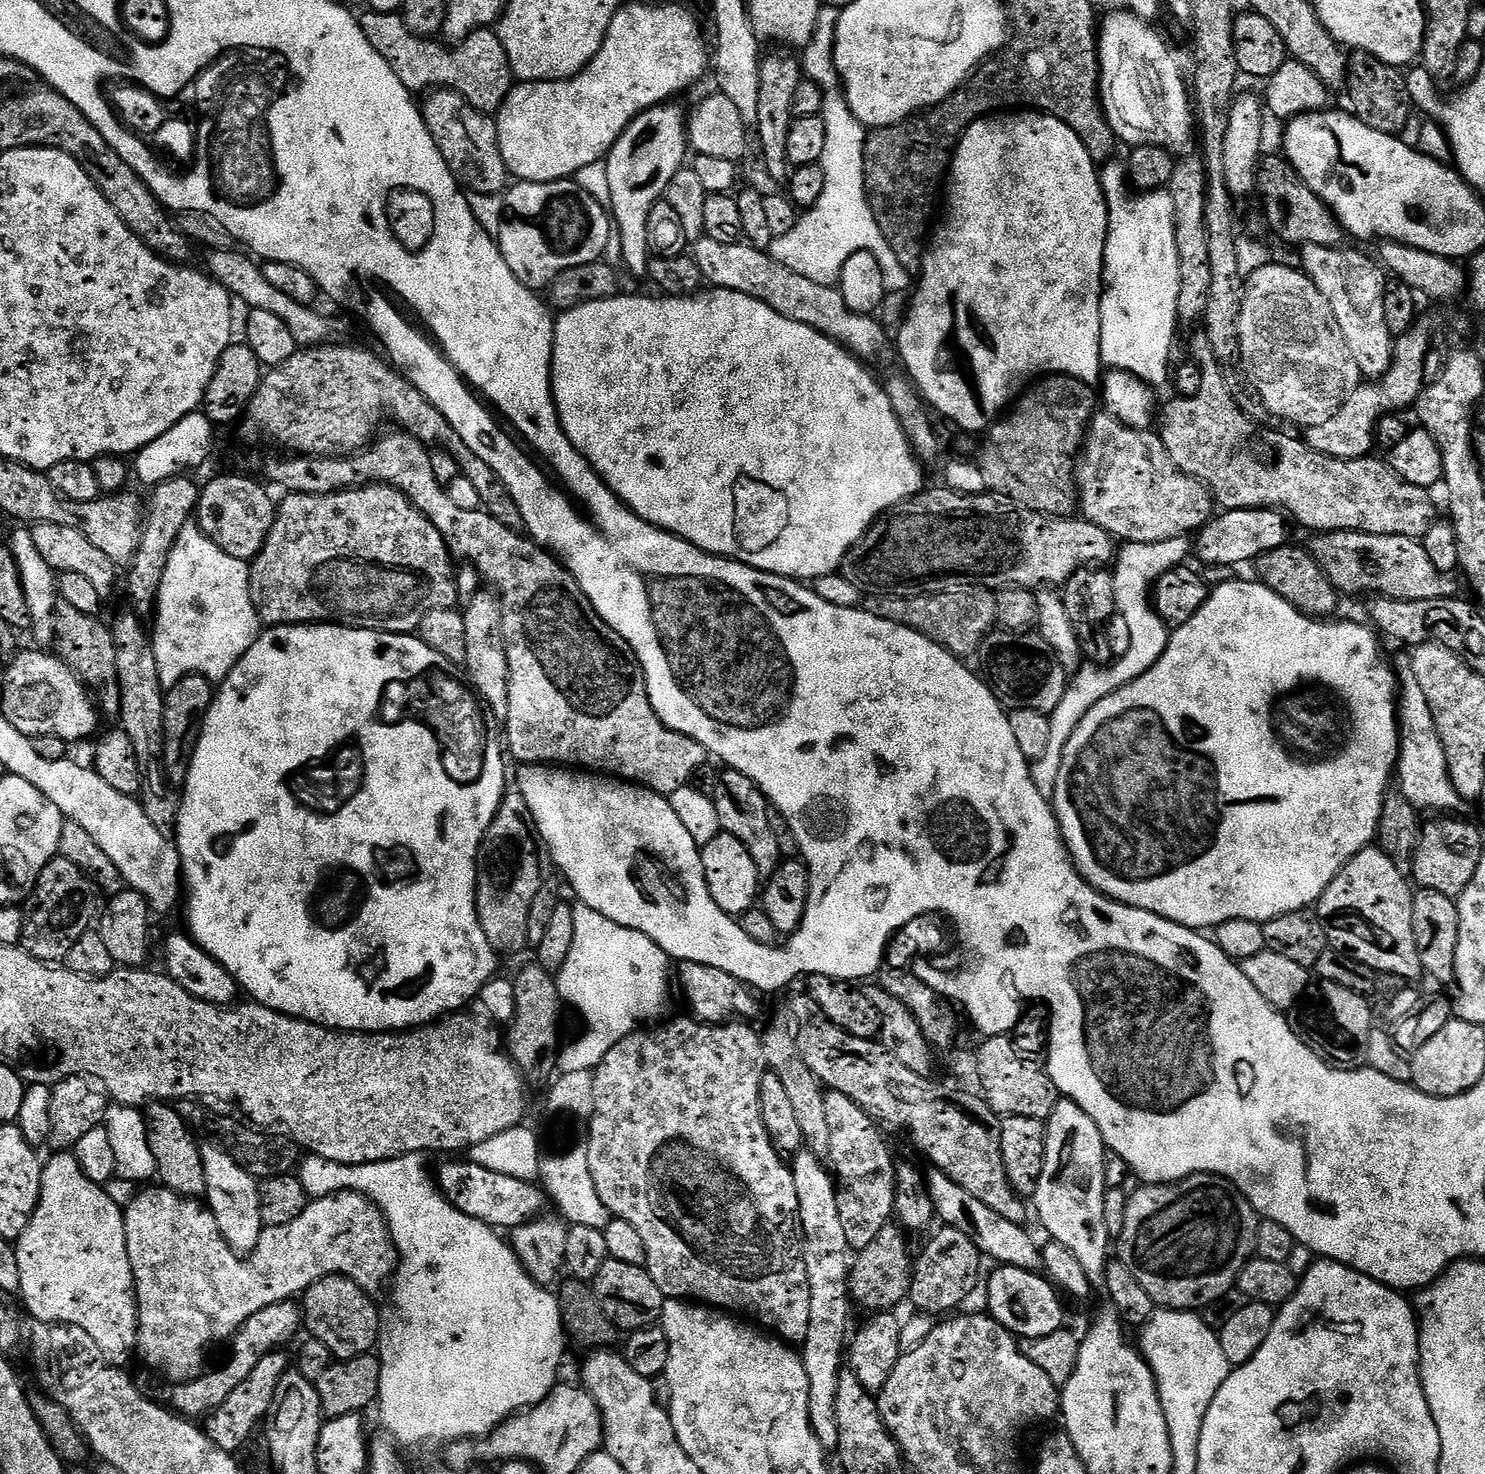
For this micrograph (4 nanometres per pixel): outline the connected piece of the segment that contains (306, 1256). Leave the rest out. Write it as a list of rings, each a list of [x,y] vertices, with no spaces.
[[[156,1186],[156,1188],[146,1189],[145,1192],[142,1192],[142,1190],[137,1191],[133,1199],[129,1201],[124,1208],[124,1225],[126,1226],[126,1250],[130,1254],[130,1266],[132,1267],[134,1282],[136,1283],[136,1317],[138,1318],[138,1326],[136,1327],[136,1346],[134,1352],[137,1357],[140,1355],[140,1360],[146,1367],[153,1368],[156,1372],[161,1372],[166,1379],[172,1380],[171,1383],[173,1385],[184,1384],[188,1380],[195,1380],[197,1376],[201,1375],[206,1368],[206,1365],[204,1365],[204,1359],[207,1358],[208,1351],[210,1351],[215,1344],[222,1343],[223,1340],[224,1343],[231,1341],[232,1335],[235,1334],[235,1332],[242,1326],[242,1322],[246,1322],[246,1318],[250,1318],[250,1314],[258,1314],[258,1310],[266,1310],[270,1306],[277,1304],[279,1300],[291,1300],[299,1297],[301,1294],[307,1292],[311,1284],[315,1284],[316,1281],[320,1280],[324,1276],[345,1276],[346,1278],[353,1280],[353,1282],[358,1285],[362,1291],[369,1294],[377,1294],[376,1292],[382,1291],[383,1288],[385,1291],[386,1285],[393,1279],[398,1263],[396,1247],[392,1245],[392,1236],[388,1232],[388,1223],[385,1222],[384,1215],[380,1213],[379,1206],[373,1200],[367,1200],[367,1198],[365,1198],[365,1196],[363,1196],[360,1192],[335,1192],[333,1196],[321,1196],[309,1202],[306,1206],[306,1210],[302,1214],[298,1214],[298,1218],[294,1218],[294,1222],[283,1224],[282,1226],[274,1226],[273,1228],[265,1227],[264,1231],[260,1233],[260,1241],[258,1242],[256,1251],[251,1253],[251,1255],[247,1258],[241,1258],[237,1252],[235,1252],[235,1250],[224,1241],[222,1234],[218,1230],[218,1222],[214,1218],[211,1208],[205,1206],[199,1199],[180,1196],[178,1193],[172,1192],[168,1187]]]

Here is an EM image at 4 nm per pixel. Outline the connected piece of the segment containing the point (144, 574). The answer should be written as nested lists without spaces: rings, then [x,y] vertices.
[[[187,475],[175,476],[162,481],[151,489],[152,513],[147,513],[142,528],[140,548],[132,560],[128,572],[128,596],[133,600],[135,611],[140,614],[153,611],[162,586],[162,574],[166,574],[166,562],[176,544],[178,534],[193,519],[200,502],[200,488]]]

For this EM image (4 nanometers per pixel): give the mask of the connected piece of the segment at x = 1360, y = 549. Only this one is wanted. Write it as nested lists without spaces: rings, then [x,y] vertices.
[[[1326,532],[1315,537],[1310,551],[1324,567],[1337,593],[1368,592],[1391,600],[1450,600],[1460,588],[1451,572],[1440,572],[1426,555],[1423,543],[1401,536],[1375,536],[1365,532]]]

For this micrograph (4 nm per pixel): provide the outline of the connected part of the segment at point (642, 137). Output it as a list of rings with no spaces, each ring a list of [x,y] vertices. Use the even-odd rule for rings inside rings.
[[[665,102],[657,104],[656,107],[643,112],[638,118],[634,118],[604,160],[607,181],[610,186],[610,215],[614,221],[614,231],[621,236],[622,240],[622,258],[624,260],[622,264],[636,276],[644,278],[648,275],[650,253],[646,242],[646,222],[650,219],[650,210],[654,210],[654,206],[667,193],[674,174],[678,174],[678,170],[685,167],[689,156],[686,112],[683,112],[676,102]]]

